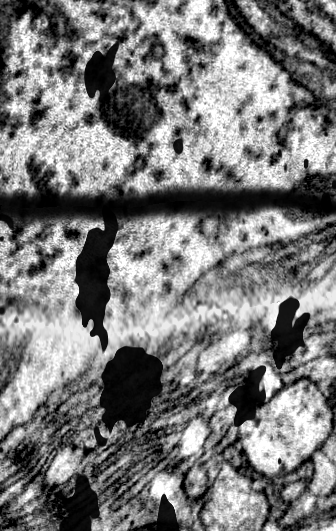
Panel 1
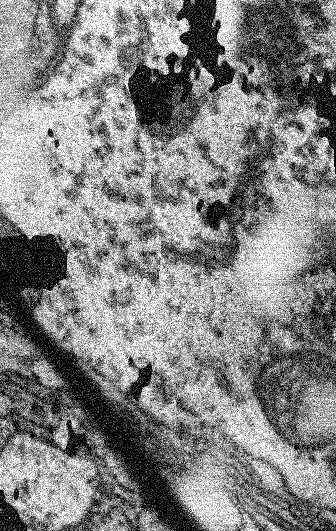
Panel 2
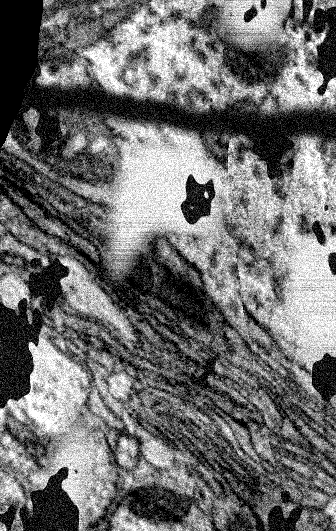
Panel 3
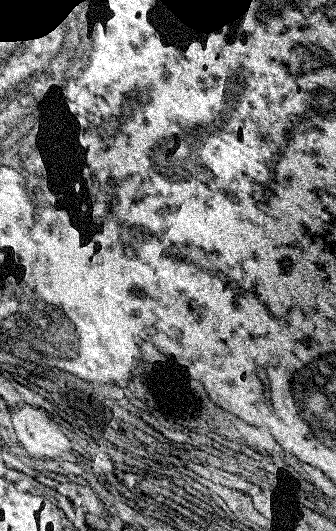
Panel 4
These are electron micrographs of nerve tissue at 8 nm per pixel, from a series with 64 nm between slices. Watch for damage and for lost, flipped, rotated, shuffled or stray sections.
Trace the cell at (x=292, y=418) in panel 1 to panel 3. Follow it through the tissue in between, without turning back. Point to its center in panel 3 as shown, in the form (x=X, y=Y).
(x=49, y=402)

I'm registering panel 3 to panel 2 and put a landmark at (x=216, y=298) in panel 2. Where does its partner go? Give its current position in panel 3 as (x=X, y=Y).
(x=276, y=194)

